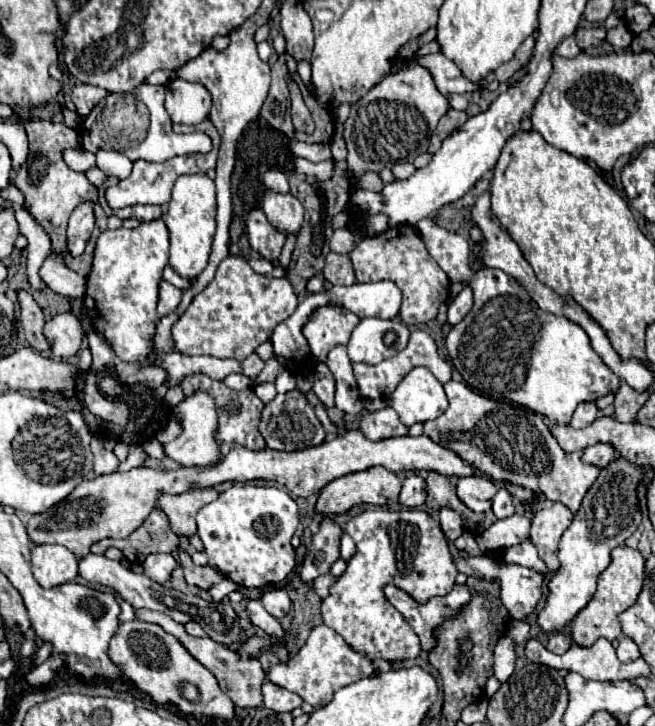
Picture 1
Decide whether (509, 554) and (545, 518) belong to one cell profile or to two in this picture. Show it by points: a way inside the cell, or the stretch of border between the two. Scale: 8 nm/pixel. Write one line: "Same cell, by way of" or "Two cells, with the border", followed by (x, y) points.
Two cells, with the border (529, 538), (532, 540), (532, 543), (534, 543), (534, 545), (536, 546), (536, 549), (538, 549), (540, 557), (546, 562), (549, 571)

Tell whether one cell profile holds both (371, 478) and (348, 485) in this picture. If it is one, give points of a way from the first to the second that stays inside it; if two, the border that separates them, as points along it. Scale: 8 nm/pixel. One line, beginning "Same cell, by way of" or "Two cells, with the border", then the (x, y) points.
Same cell, by way of (359, 479)

